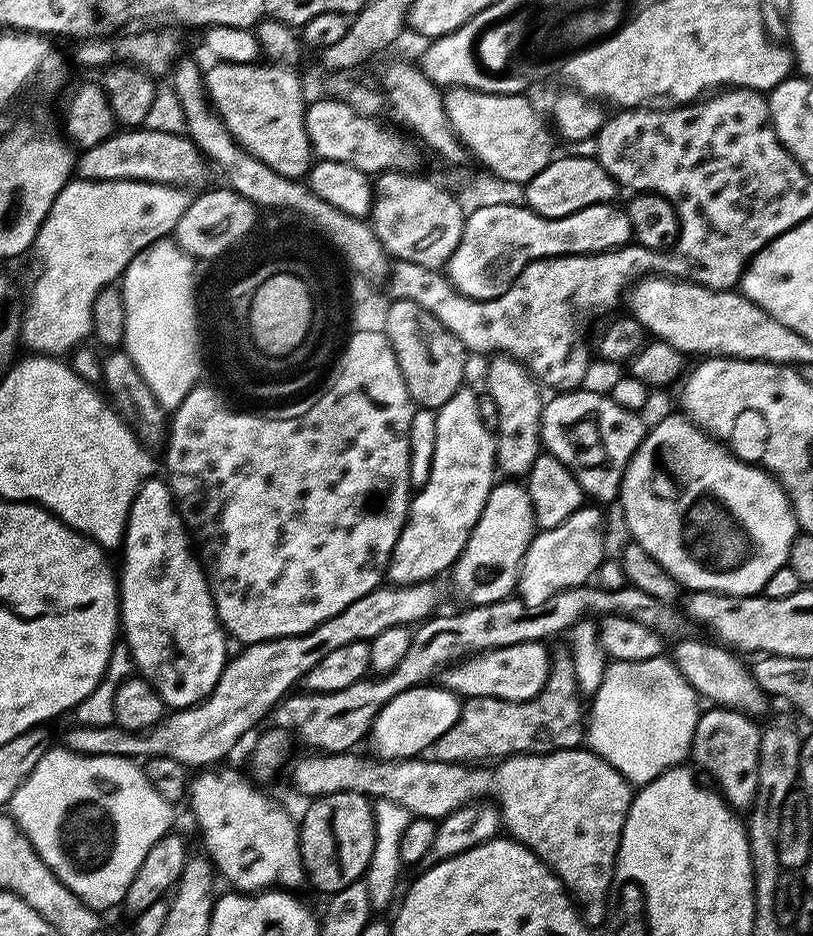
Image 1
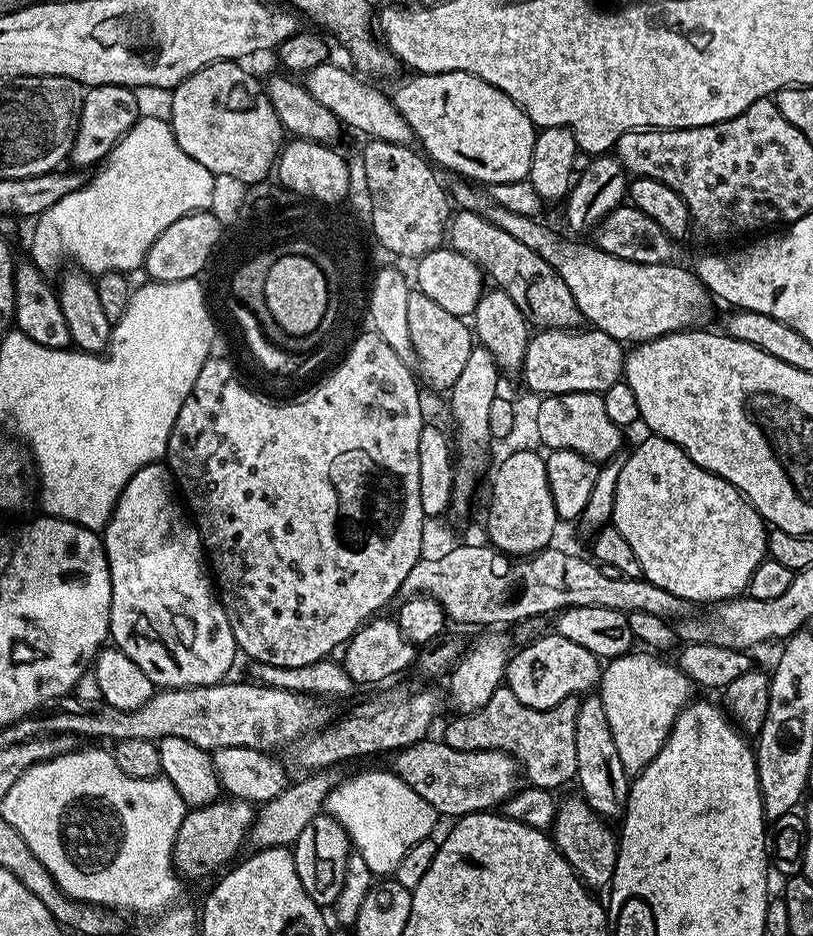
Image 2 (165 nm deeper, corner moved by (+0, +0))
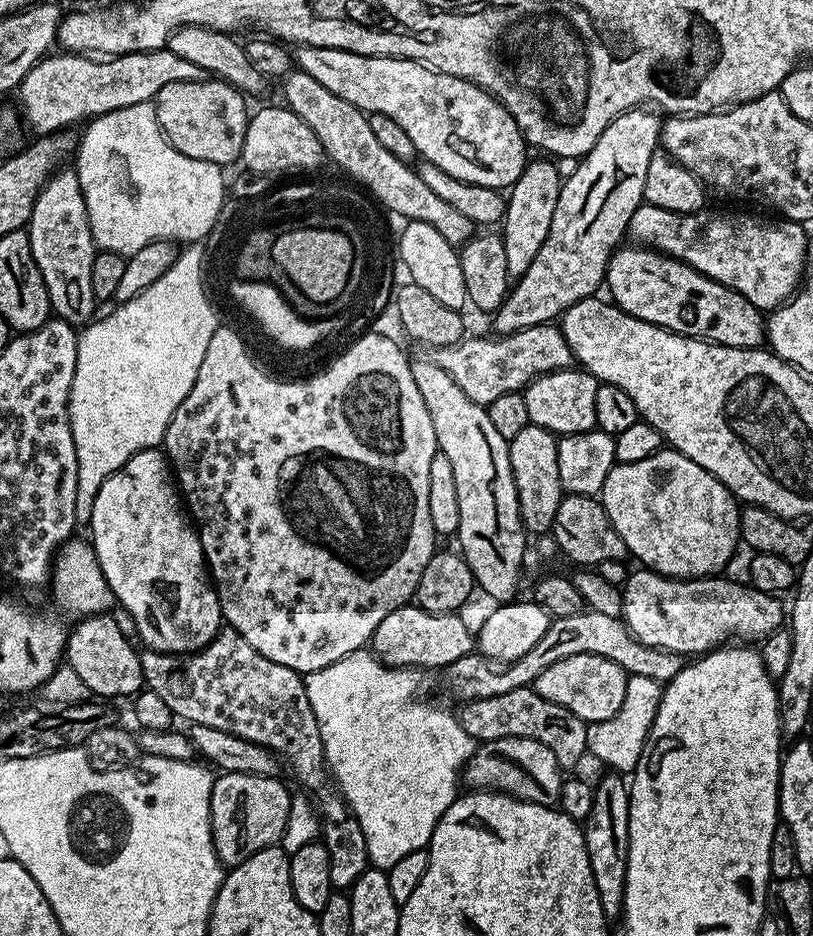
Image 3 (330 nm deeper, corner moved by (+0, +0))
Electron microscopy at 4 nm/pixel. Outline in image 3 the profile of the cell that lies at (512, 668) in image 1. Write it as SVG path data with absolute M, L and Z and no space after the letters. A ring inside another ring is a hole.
M574 654L574 658L562 658L562 662L554 662L554 666L542 670L534 690L550 702L566 706L570 714L578 714L578 718L589 725L606 722L606 718L614 718L614 714L618 714L622 698L626 698L628 677L622 666L618 666L618 662L610 662L610 658L598 658L598 654Z

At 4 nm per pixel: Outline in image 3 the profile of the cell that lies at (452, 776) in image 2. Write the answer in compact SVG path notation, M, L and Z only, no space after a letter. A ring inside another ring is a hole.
M507 736L481 743L462 773L463 783L468 783L469 789L503 792L517 800L549 806L559 805L565 779L558 758L554 758L554 750L533 736Z

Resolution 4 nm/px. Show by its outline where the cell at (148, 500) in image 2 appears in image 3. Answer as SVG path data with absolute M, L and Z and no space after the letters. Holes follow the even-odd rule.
M147 448L138 454L134 454L134 458L130 458L130 462L123 464L118 471L110 474L110 478L106 478L106 482L102 482L102 490L98 490L98 494L94 498L94 510L92 511L90 527L92 527L90 543L96 552L100 569L106 578L106 582L110 586L115 603L117 605L121 604L121 606L128 611L128 616L132 619L132 624L136 627L137 634L140 635L141 641L139 640L139 643L141 645L144 643L143 647L145 649L153 652L191 654L200 648L206 647L207 644L214 639L216 633L219 632L222 627L220 600L216 596L215 587L210 583L210 573L206 567L200 533L194 527L193 521L190 519L189 513L182 503L182 496L178 491L174 473L160 448Z

